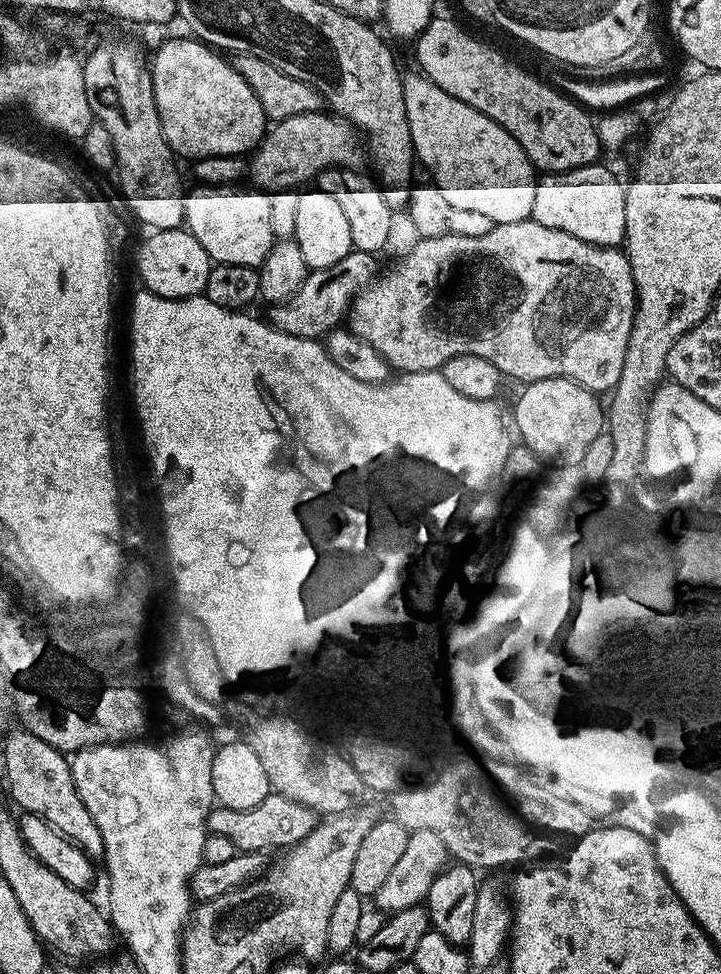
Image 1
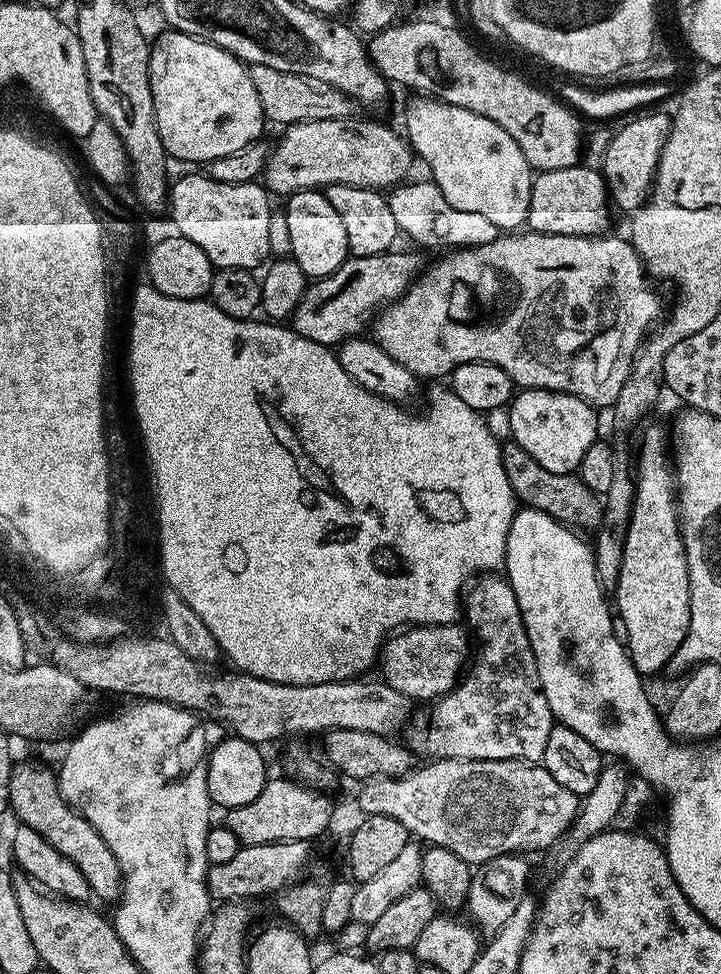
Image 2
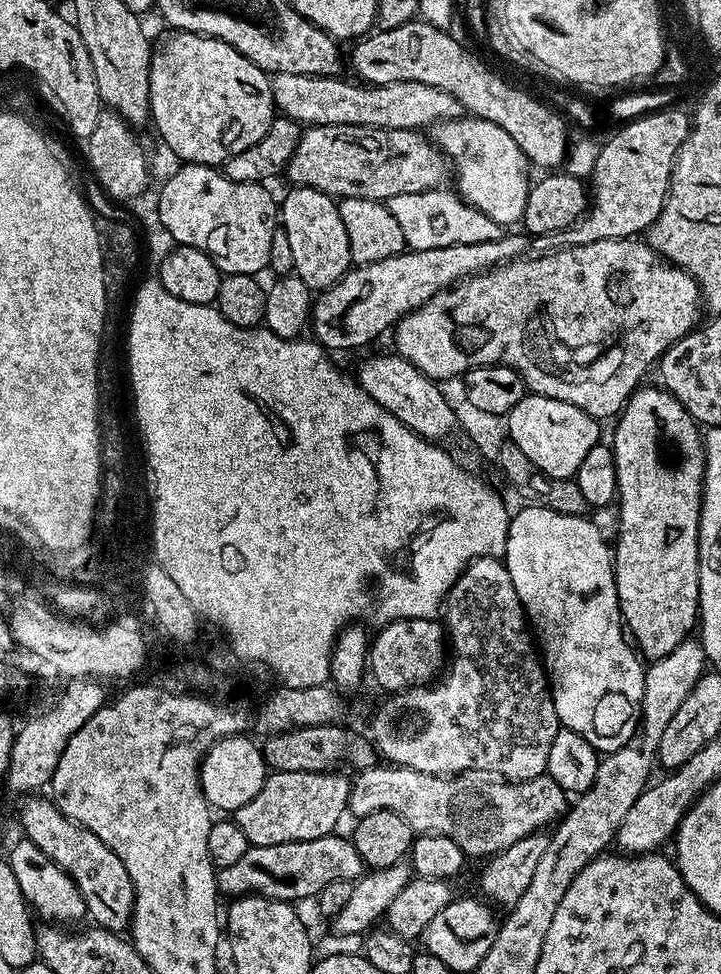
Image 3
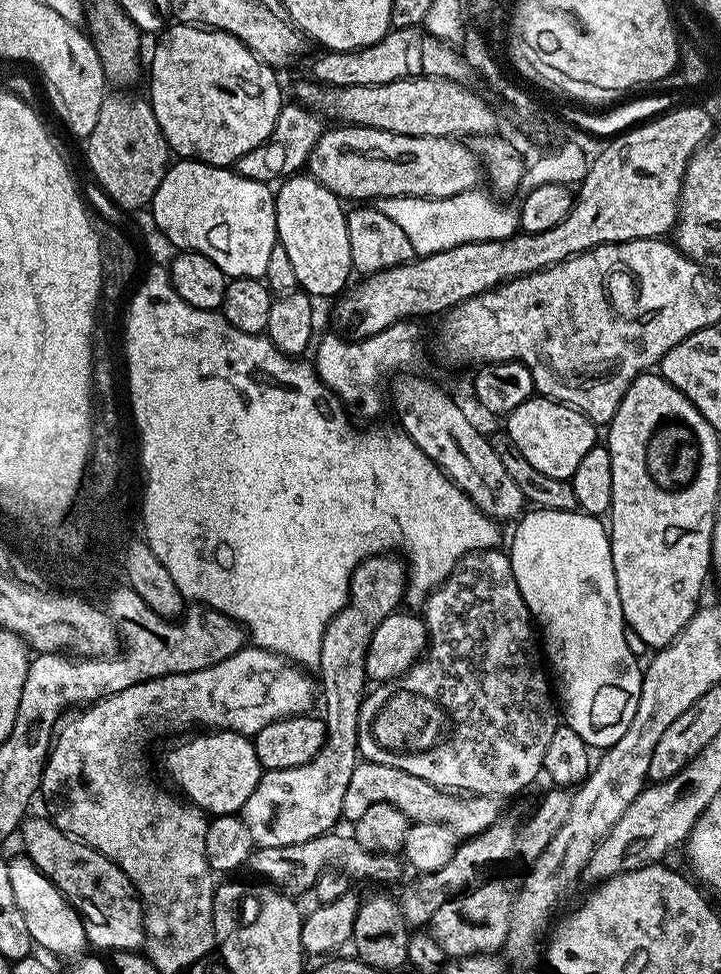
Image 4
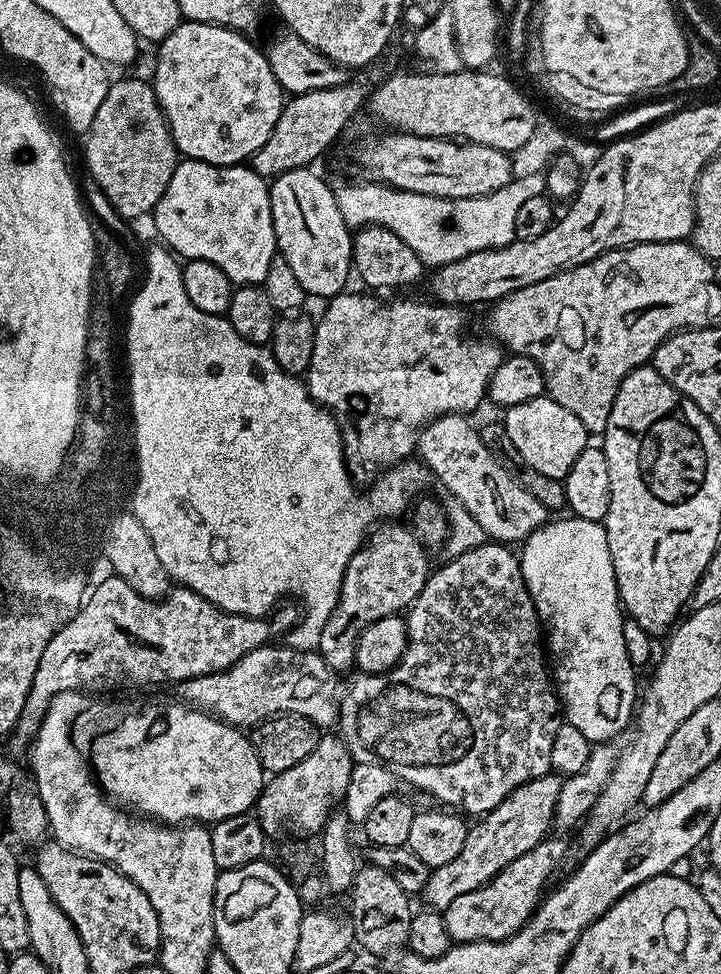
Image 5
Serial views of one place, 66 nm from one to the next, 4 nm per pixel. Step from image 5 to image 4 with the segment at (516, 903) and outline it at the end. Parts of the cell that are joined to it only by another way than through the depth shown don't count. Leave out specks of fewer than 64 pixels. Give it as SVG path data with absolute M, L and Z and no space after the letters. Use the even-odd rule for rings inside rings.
M490 880L477 884L471 892L464 892L450 902L445 902L434 914L430 931L438 946L442 946L445 957L496 954L504 948L506 938L510 934L514 892L502 881Z

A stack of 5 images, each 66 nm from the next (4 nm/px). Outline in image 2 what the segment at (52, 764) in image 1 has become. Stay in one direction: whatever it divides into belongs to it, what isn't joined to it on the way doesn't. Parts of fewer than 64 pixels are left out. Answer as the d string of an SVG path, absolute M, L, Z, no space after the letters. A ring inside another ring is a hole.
M17 763L13 767L10 778L8 802L14 816L16 812L17 821L20 824L26 824L32 830L38 830L38 834L42 834L42 838L46 838L50 846L54 846L60 854L70 858L70 862L74 862L78 870L82 870L95 899L119 901L122 877L118 862L114 854L110 854L110 846L102 842L102 834L98 834L98 830L94 830L94 826L86 822L81 812L77 812L65 802L64 795L60 792L57 773L53 769L51 772L40 764Z

